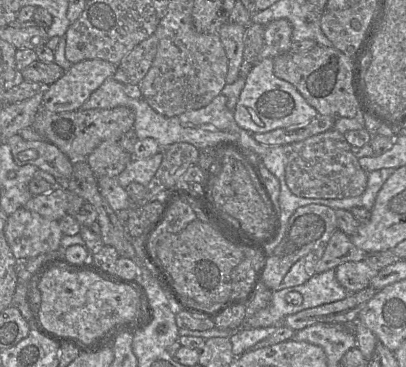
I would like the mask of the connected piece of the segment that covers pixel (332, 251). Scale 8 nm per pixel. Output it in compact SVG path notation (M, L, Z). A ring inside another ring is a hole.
M337 229L331 236L323 256L316 265L315 272L322 273L335 269L345 262L359 262L367 258L368 253L357 248L351 237Z

